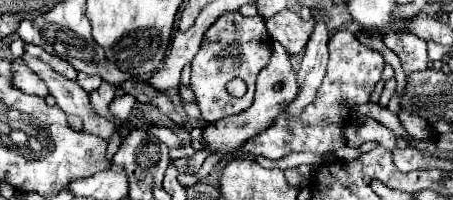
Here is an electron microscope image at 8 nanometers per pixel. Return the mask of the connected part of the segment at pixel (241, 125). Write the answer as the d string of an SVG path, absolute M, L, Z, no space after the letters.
M274 41L272 43L272 61L266 69L262 69L262 73L256 79L256 97L254 97L252 107L238 115L230 115L230 117L210 123L204 129L202 137L208 141L208 145L212 149L222 149L224 153L230 153L230 149L238 149L238 145L246 137L254 137L254 133L262 133L262 129L270 127L270 121L274 121L274 117L278 117L278 113L282 113L286 109L286 105L298 97L298 91L300 91L298 71L292 67L290 55L286 53L286 49L278 41Z

